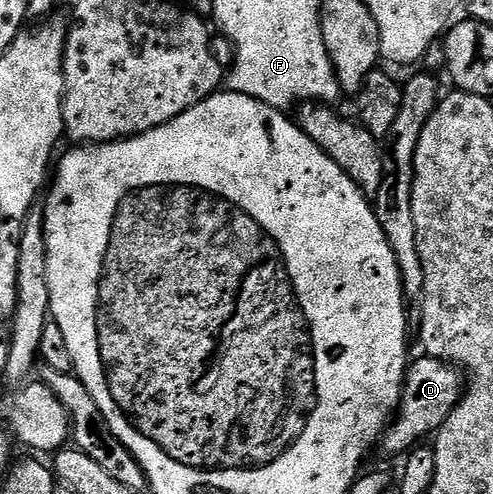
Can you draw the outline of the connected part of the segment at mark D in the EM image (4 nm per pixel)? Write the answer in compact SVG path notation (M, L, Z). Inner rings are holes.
M421 356L418 362L410 361L405 372L405 387L401 390L401 402L379 443L380 449L385 449L389 454L404 455L420 443L417 442L420 438L428 434L429 437L436 435L449 413L457 406L462 393L462 375L449 363L428 356Z

